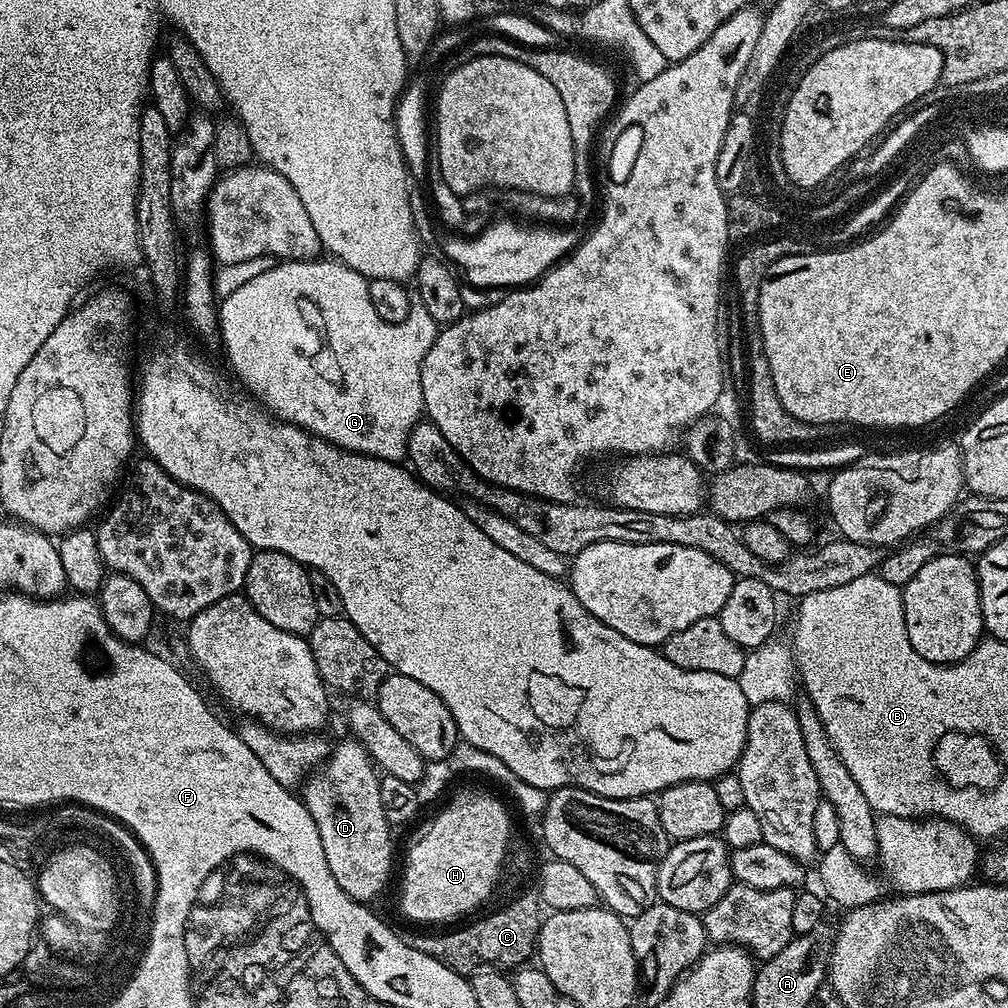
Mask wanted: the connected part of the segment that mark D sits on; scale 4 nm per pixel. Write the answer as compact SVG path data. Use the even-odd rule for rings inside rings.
M347 739L337 748L335 745L323 767L303 781L302 799L320 831L322 850L326 850L334 882L350 898L372 902L392 872L393 829L382 810L382 797L378 794L380 776L371 754L359 740Z

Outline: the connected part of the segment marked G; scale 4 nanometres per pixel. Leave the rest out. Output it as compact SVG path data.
M324 258L320 260L286 260L276 262L273 268L260 272L257 276L249 278L245 284L240 284L228 297L219 301L220 309L220 332L222 340L224 336L224 348L228 351L228 360L236 371L236 376L249 388L251 395L269 412L275 414L279 419L286 420L290 424L297 424L304 428L312 436L322 438L326 442L338 445L348 452L360 452L363 456L376 456L380 460L391 460L400 462L408 454L408 436L413 426L425 415L424 398L422 396L422 362L434 346L438 326L430 314L426 314L420 303L413 303L410 314L397 324L382 322L378 318L378 310L374 310L374 302L370 302L368 293L368 280L354 269L348 268L335 258Z

